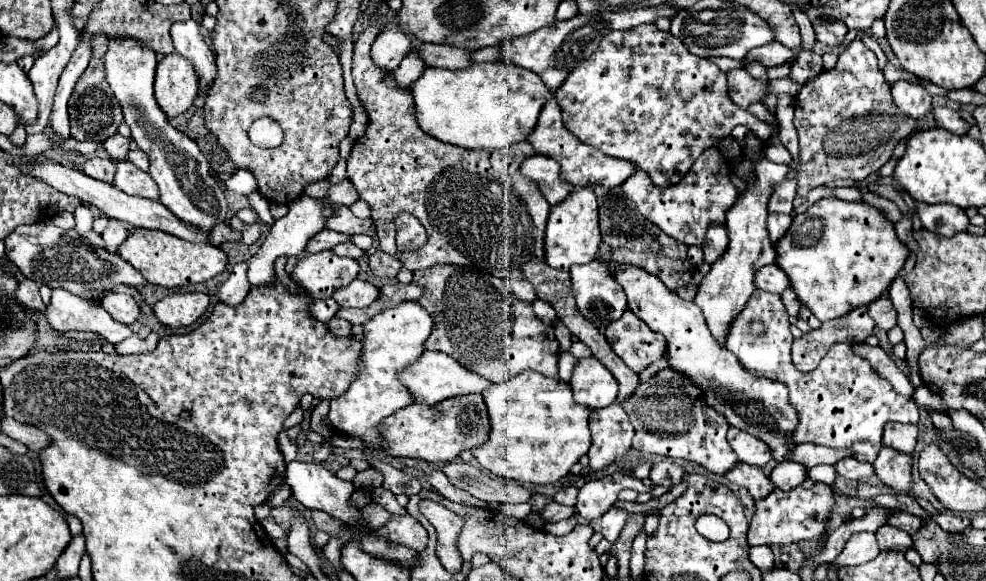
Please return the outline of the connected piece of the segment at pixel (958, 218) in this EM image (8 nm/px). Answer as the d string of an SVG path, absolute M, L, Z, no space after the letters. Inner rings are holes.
M948 203L942 204L916 204L918 216L922 220L924 230L934 232L934 234L942 234L946 238L952 238L958 232L964 232L970 224L968 216L964 210L960 210L958 206Z

